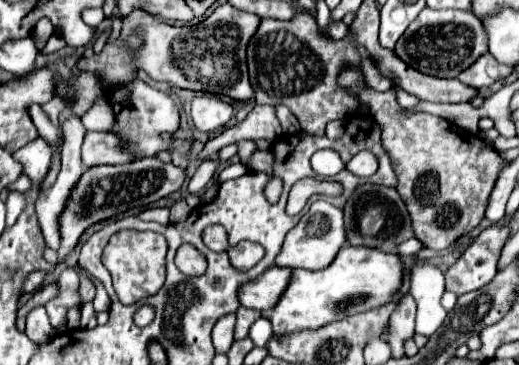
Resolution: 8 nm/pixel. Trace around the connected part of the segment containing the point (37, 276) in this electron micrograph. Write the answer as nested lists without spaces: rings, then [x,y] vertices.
[[[45,270],[31,272],[31,274],[29,274],[29,278],[25,280],[23,294],[25,294],[25,292],[35,292],[35,290],[39,290],[39,288],[43,286],[43,280],[45,280],[45,276],[47,276],[47,272],[45,272]]]

